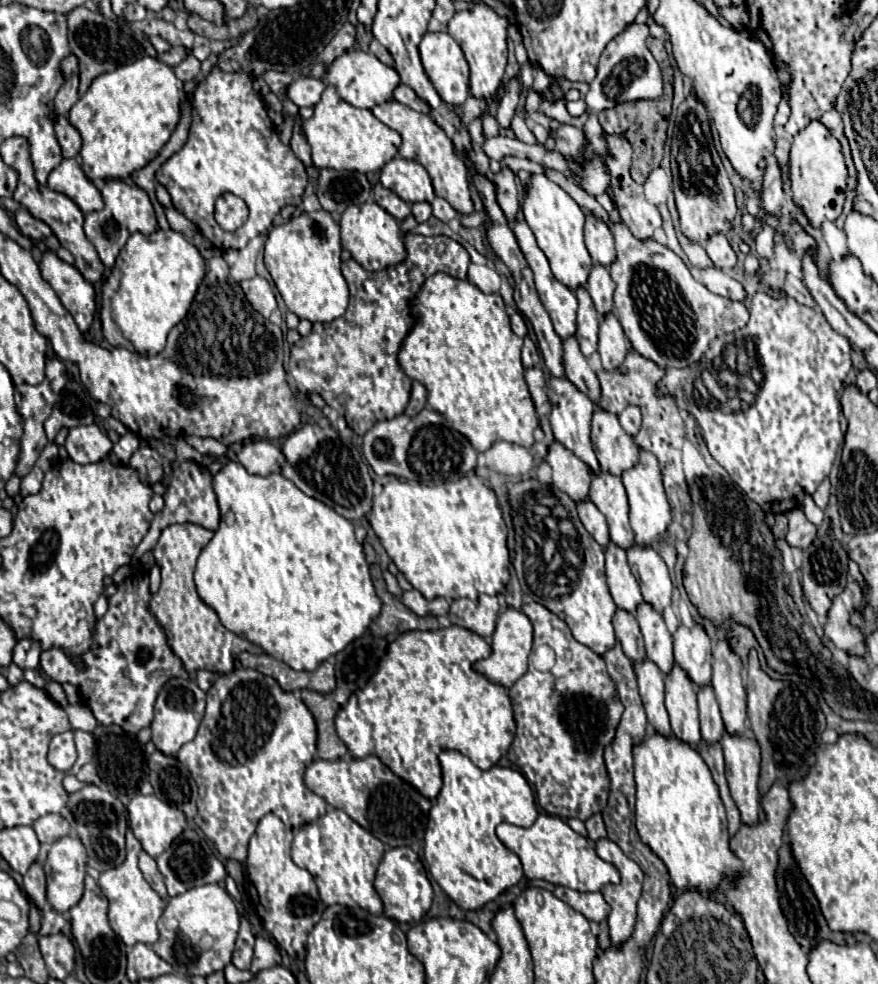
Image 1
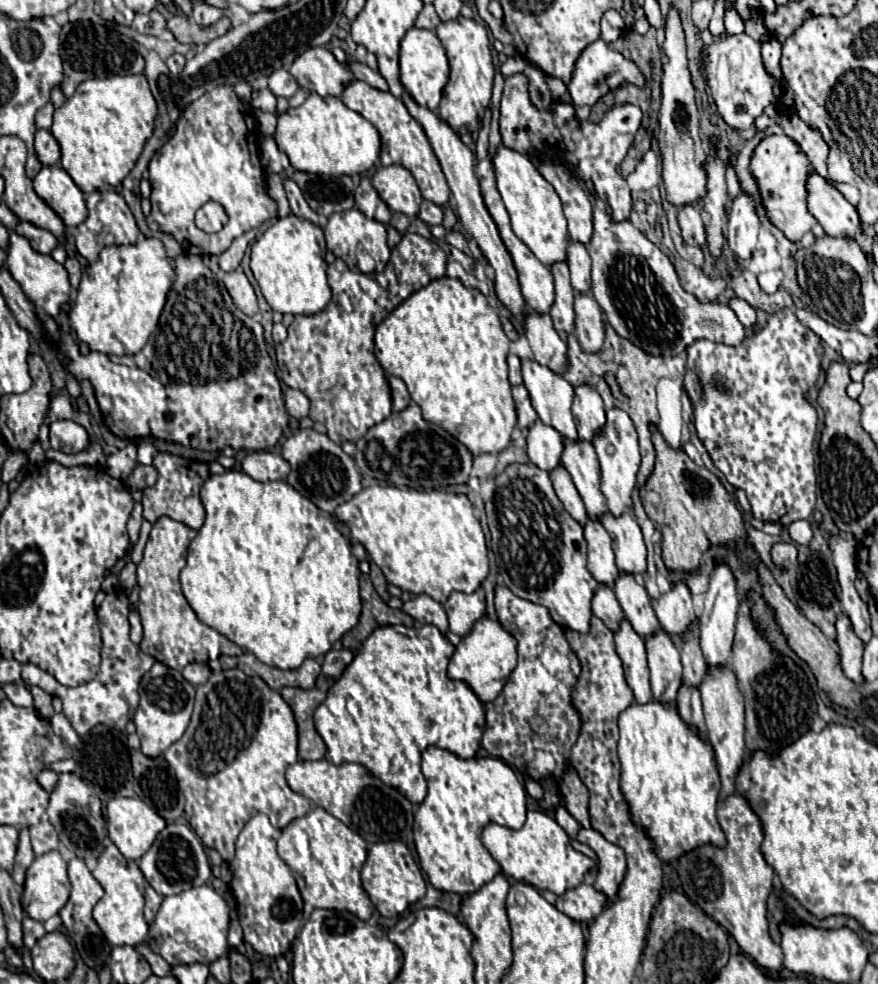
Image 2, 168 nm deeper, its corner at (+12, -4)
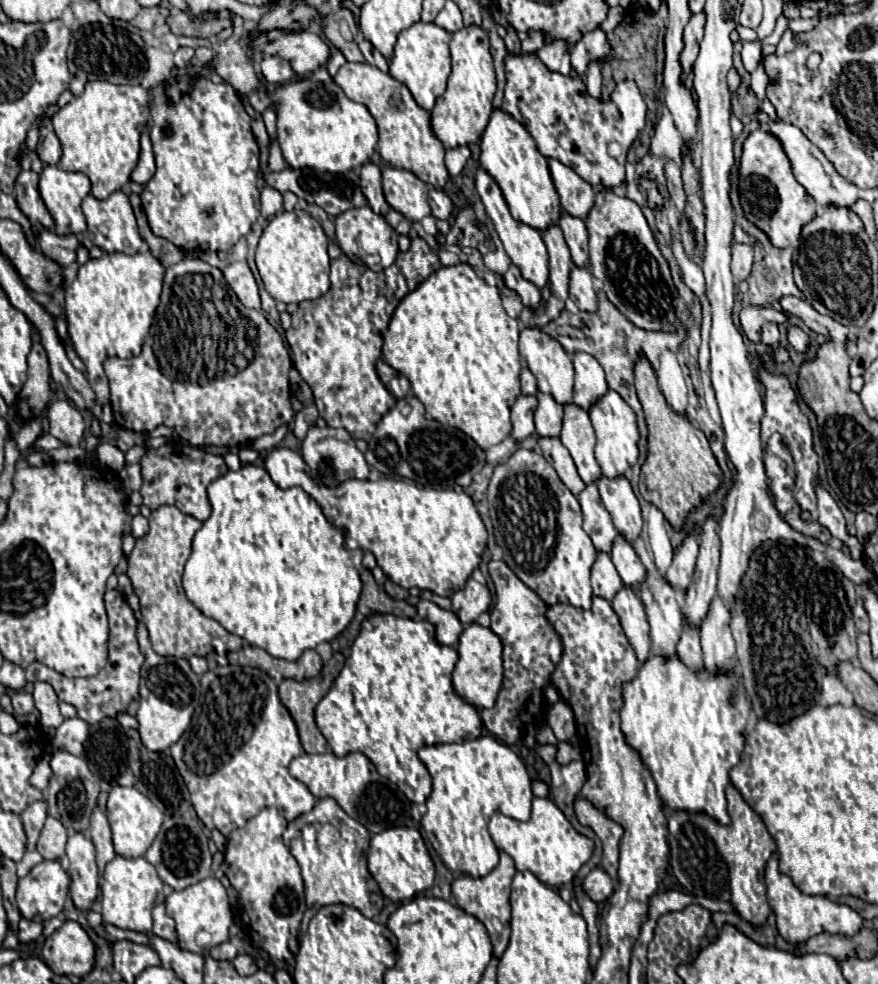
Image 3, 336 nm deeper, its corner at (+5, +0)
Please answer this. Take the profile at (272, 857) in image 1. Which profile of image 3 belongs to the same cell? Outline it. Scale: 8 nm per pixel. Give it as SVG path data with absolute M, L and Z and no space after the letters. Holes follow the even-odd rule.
M264 808L252 816L246 826L230 832L224 852L228 864L228 880L238 890L243 927L248 930L254 946L264 950L276 968L290 968L298 952L300 922L304 916L304 882L300 866L282 842L286 820L276 808Z

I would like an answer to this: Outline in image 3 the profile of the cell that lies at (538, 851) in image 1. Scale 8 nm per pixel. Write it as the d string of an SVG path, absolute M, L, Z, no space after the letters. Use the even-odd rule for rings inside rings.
M534 798L532 818L528 822L518 822L504 816L502 812L496 812L488 822L488 830L494 844L512 856L516 870L530 870L540 882L554 888L570 884L574 874L584 862L588 862L594 850L594 842L576 832L560 808L548 798Z

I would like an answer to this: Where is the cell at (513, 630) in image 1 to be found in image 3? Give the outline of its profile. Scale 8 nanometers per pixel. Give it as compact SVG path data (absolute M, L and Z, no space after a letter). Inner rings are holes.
M470 624L458 642L458 662L456 668L452 672L452 686L454 692L468 704L480 708L492 708L496 698L498 698L498 690L502 686L502 644L498 640L498 636L484 626L478 624Z

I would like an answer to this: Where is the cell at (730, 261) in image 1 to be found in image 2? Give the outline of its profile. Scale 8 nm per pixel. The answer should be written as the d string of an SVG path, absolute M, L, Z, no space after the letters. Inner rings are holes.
M685 206L679 210L679 226L681 226L681 234L683 234L683 240L689 244L689 246L705 246L707 242L707 234L705 234L705 226L703 226L703 220L697 212L697 208L693 206Z

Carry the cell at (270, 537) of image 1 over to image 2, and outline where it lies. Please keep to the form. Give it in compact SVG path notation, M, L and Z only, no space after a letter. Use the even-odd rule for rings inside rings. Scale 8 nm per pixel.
M227 470L221 476L209 476L201 488L201 502L207 510L207 518L203 528L197 532L197 538L189 546L187 566L181 570L181 588L189 602L189 606L195 610L199 620L207 626L211 626L217 632L223 632L231 642L241 646L245 652L255 654L263 664L275 666L281 670L295 670L299 668L307 658L317 658L321 654L327 654L331 646L341 640L343 634L347 634L351 628L357 626L361 616L361 596L359 596L359 562L351 554L349 540L343 538L343 534L337 530L335 520L327 516L323 510L319 510L311 500L301 496L295 488L291 488L287 482L257 482L249 478L241 470Z

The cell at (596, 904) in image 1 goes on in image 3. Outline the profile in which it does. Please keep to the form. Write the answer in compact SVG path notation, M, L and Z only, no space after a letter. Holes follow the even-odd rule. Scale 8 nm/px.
M596 866L584 880L584 892L596 902L604 902L614 892L612 878L606 872L602 872L600 866Z

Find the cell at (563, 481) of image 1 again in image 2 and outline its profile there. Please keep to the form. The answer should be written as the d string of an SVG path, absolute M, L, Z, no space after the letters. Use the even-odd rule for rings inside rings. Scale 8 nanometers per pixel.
M537 420L527 434L529 462L545 472L553 472L557 466L561 466L561 454L563 436L555 428L545 426L541 420Z

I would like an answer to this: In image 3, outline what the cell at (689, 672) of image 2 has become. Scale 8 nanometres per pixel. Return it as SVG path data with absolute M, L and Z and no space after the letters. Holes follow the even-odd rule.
M708 516L700 532L700 554L692 576L692 584L686 592L686 602L682 606L682 614L688 618L692 626L700 626L702 618L708 612L710 600L716 594L718 564L720 564L718 520Z

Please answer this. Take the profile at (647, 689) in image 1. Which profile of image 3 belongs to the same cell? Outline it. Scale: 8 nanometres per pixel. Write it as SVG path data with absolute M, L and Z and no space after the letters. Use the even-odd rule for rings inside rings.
M622 586L618 590L618 596L614 596L612 600L612 608L618 614L622 628L630 638L632 648L636 650L638 660L644 662L650 656L650 636L648 636L650 628L646 624L642 600L638 600L638 594L630 586Z

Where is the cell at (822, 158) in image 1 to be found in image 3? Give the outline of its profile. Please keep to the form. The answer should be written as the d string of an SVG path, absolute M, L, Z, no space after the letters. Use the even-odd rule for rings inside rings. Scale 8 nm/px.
M754 130L742 144L742 158L738 170L738 190L744 206L744 216L758 226L776 248L798 246L800 230L816 216L814 198L796 182L790 172L790 162L782 152L782 146L770 132Z

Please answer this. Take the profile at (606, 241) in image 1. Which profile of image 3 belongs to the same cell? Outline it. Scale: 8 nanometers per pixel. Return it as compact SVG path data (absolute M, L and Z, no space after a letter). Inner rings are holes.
M548 160L550 176L558 192L562 208L578 218L586 218L594 206L594 190L586 180L582 180L572 168L564 166L560 160Z

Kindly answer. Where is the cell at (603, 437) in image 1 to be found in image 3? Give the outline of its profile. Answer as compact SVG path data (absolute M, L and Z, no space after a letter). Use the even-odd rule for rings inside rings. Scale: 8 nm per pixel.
M576 352L572 356L574 364L574 404L590 408L606 390L604 370L598 360L586 352Z

